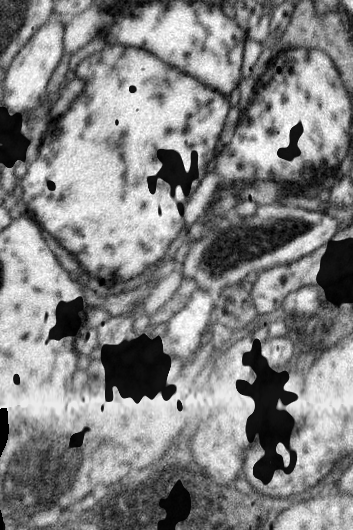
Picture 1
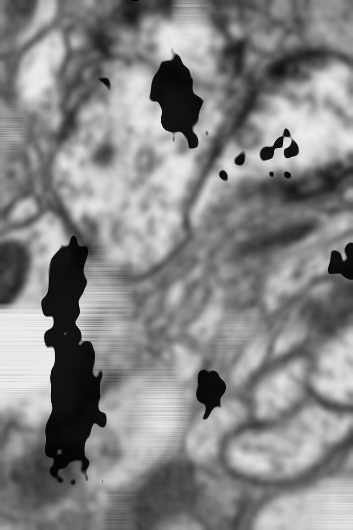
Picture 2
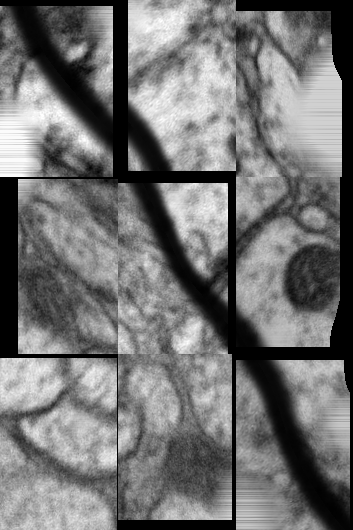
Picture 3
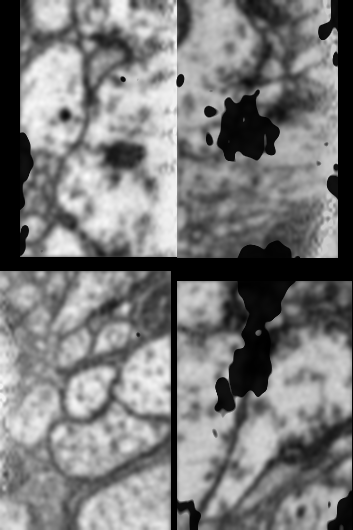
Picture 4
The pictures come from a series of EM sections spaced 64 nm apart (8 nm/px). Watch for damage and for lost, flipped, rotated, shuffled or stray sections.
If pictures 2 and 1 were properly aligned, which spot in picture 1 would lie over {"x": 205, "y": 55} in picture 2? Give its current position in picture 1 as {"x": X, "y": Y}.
{"x": 217, "y": 45}

